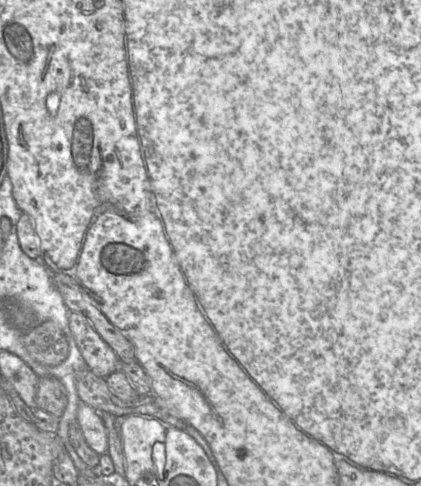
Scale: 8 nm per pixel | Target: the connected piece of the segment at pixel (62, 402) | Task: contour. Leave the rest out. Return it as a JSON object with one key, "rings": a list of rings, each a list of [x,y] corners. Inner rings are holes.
{"rings":[[[39,377],[36,393],[36,407],[60,418],[67,406],[67,391],[56,377]]]}

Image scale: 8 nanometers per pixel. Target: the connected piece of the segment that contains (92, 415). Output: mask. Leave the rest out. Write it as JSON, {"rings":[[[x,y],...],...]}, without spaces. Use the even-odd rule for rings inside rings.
{"rings":[[[81,401],[78,407],[77,421],[89,447],[98,455],[108,453],[108,432],[100,413]]]}

